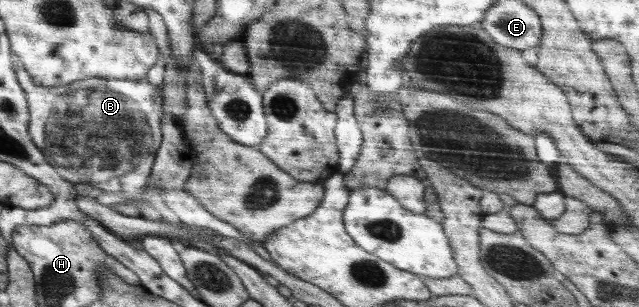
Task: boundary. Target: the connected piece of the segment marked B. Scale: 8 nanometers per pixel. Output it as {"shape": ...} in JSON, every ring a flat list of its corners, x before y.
{"shape":[[24,65,20,66,17,72,21,84,27,90,31,105,32,139,64,179,75,184,84,182,105,192,126,194,128,198,136,198,146,192,160,147,164,143,163,85,158,86,160,89,158,93,151,91,148,95,146,95,146,85,150,83,144,78,121,81,96,77,96,79,88,78,88,81,73,81,58,87,38,87]]}

